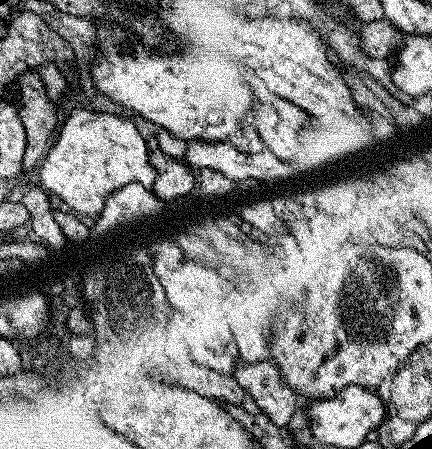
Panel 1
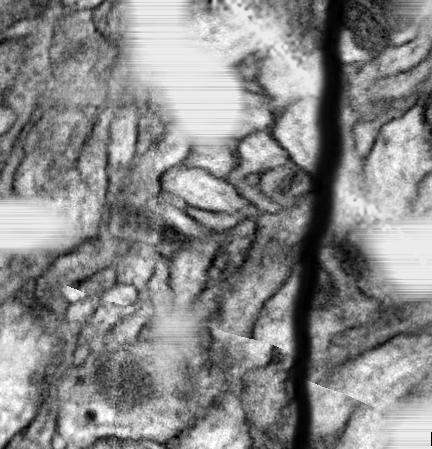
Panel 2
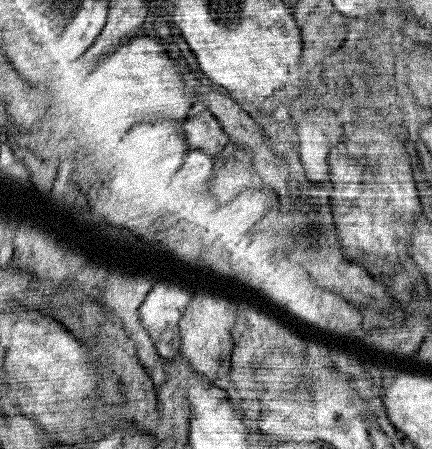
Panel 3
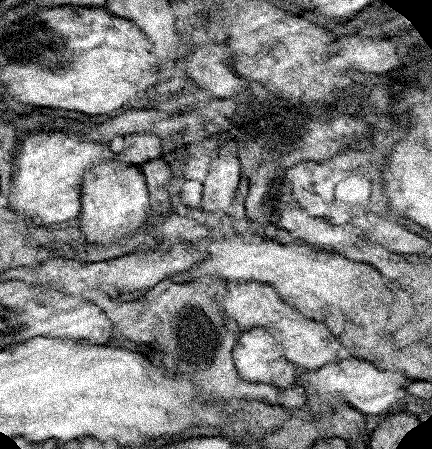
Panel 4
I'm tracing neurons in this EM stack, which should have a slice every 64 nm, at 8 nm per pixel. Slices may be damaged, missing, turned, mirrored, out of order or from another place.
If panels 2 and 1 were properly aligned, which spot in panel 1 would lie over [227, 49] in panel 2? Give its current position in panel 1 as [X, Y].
[146, 102]

